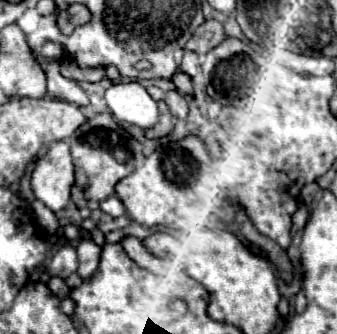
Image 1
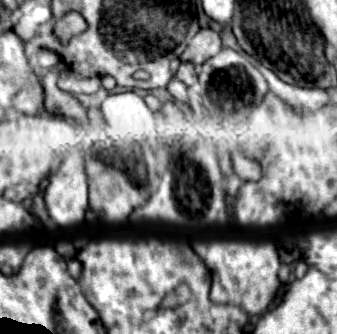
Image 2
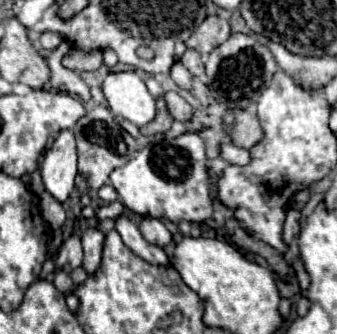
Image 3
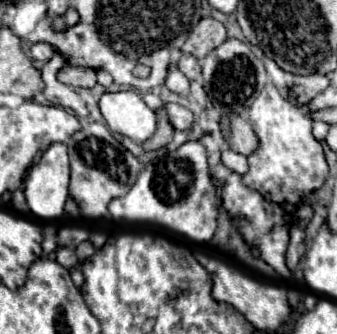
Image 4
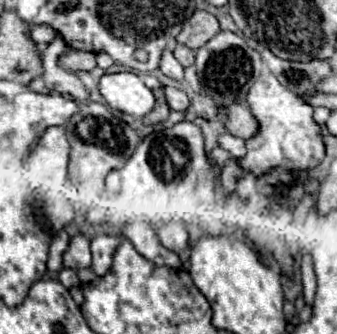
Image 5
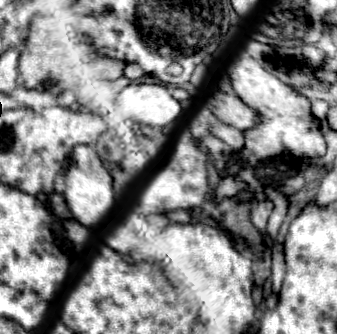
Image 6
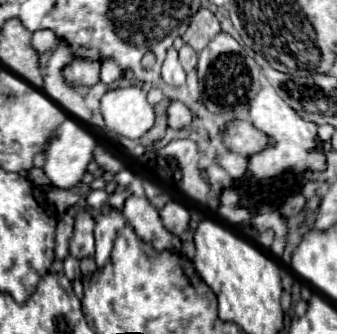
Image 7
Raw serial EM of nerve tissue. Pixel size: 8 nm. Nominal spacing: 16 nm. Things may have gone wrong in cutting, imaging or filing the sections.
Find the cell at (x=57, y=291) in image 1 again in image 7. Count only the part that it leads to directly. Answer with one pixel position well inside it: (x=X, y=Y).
(x=71, y=267)

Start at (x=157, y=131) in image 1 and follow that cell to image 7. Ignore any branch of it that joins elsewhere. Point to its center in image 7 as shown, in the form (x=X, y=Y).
(x=157, y=132)

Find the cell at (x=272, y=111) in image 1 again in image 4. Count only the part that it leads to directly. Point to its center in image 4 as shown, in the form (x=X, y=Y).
(x=288, y=162)

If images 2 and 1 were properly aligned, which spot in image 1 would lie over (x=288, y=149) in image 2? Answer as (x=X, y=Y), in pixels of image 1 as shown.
(x=280, y=124)

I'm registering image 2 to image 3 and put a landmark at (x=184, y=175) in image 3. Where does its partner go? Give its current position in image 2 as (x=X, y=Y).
(x=205, y=207)

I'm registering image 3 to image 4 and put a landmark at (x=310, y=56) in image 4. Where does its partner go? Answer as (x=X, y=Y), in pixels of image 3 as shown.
(x=318, y=35)

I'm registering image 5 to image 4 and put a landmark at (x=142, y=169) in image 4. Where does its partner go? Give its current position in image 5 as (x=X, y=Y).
(x=140, y=143)

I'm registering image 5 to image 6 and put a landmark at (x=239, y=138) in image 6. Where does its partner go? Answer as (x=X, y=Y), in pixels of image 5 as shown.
(x=243, y=148)

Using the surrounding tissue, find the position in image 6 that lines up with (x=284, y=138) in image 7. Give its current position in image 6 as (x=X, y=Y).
(x=277, y=116)

